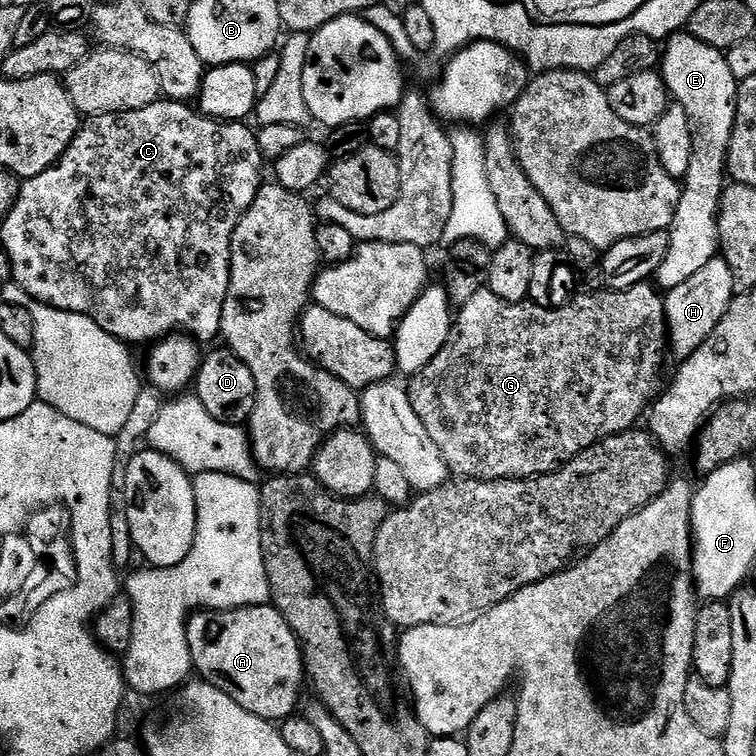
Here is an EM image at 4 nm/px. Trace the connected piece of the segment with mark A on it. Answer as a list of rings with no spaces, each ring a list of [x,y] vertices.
[[[271,603],[193,612],[188,617],[188,645],[195,675],[230,694],[242,710],[273,722],[297,711],[300,687],[306,684],[306,656],[294,630]]]

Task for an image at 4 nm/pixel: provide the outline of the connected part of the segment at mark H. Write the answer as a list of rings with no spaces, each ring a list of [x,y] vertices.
[[[717,254],[710,262],[706,262],[706,266],[702,266],[702,270],[698,270],[698,274],[694,274],[687,282],[682,282],[682,286],[674,286],[664,296],[670,352],[671,355],[676,355],[677,361],[694,354],[694,350],[698,350],[698,346],[702,346],[702,342],[710,338],[714,326],[722,322],[735,292],[730,266],[723,256]]]

